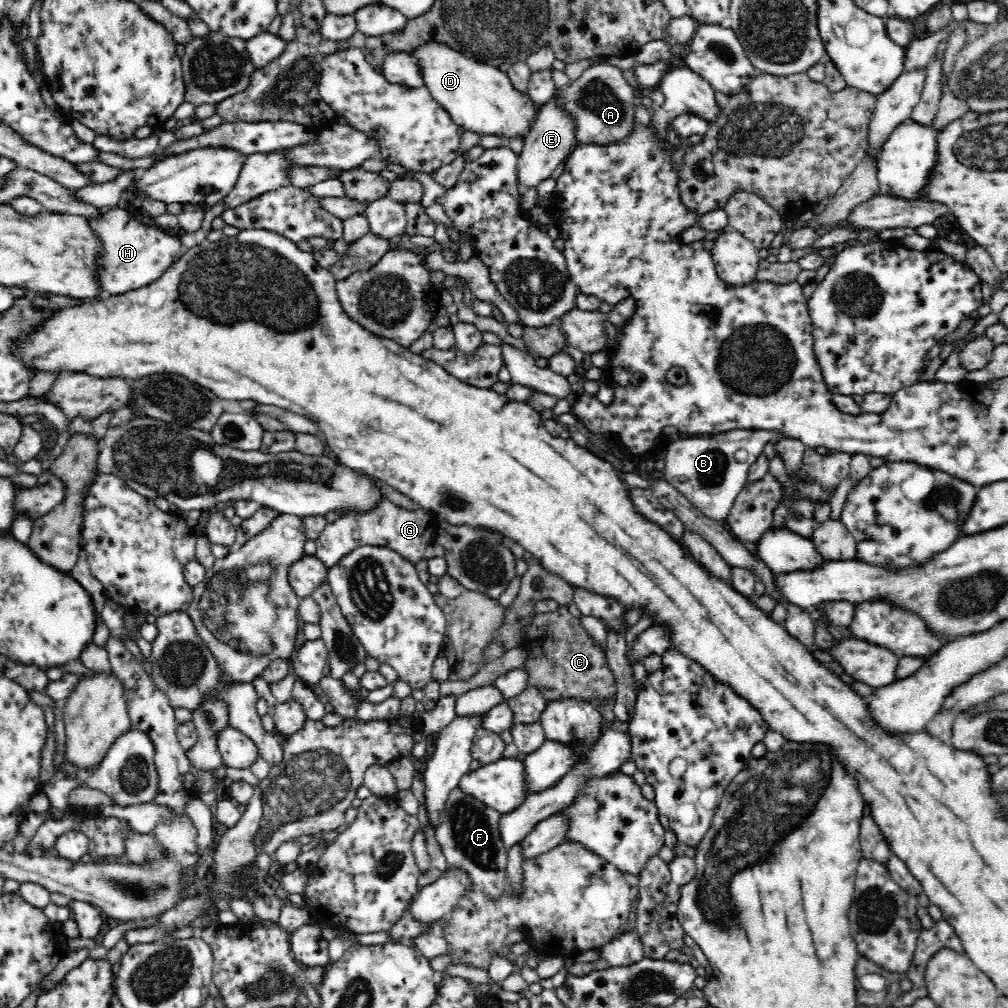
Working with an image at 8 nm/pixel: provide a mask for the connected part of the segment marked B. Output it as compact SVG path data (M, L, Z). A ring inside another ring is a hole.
M732 429L711 438L676 438L666 448L665 480L703 514L718 522L725 522L734 499L747 484L750 467L763 456L766 445L780 437L784 436L778 430Z

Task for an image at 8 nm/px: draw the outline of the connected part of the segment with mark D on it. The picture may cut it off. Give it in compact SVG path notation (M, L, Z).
M422 42L410 51L411 57L417 60L417 65L422 75L423 86L428 89L432 99L438 102L449 114L456 124L464 130L472 130L484 134L502 136L506 141L513 134L522 134L523 138L528 132L533 120L538 114L538 106L532 103L530 96L520 94L510 82L508 75L500 71L499 67L474 60L453 50L444 42Z

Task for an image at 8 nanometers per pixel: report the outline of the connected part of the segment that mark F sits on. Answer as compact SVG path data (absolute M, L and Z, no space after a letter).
M454 785L439 810L439 823L433 832L447 866L465 872L471 882L490 897L497 897L504 890L507 877L507 848L500 833L502 815L496 808L464 791L460 785Z

